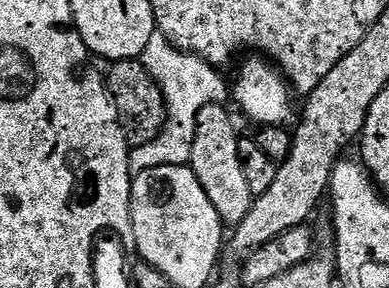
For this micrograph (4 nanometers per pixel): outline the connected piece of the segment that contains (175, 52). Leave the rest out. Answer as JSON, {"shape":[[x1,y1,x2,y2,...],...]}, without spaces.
{"shape":[[157,29,148,41,140,58,142,65,161,87,166,103,166,121,161,131,144,145,135,146,130,153,131,176,138,176,152,167,182,166,190,162,192,145,195,142,196,119,208,105,227,104,230,99,230,85,219,74,215,66,194,53,175,47]]}

